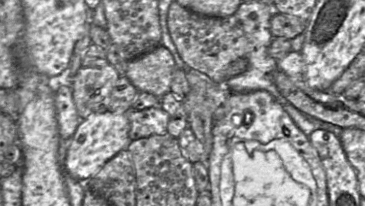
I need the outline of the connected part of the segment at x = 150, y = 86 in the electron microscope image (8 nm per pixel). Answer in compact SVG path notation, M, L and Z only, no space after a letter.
M163 45L128 62L126 74L139 92L162 98L170 92L173 73L177 69L172 53Z

